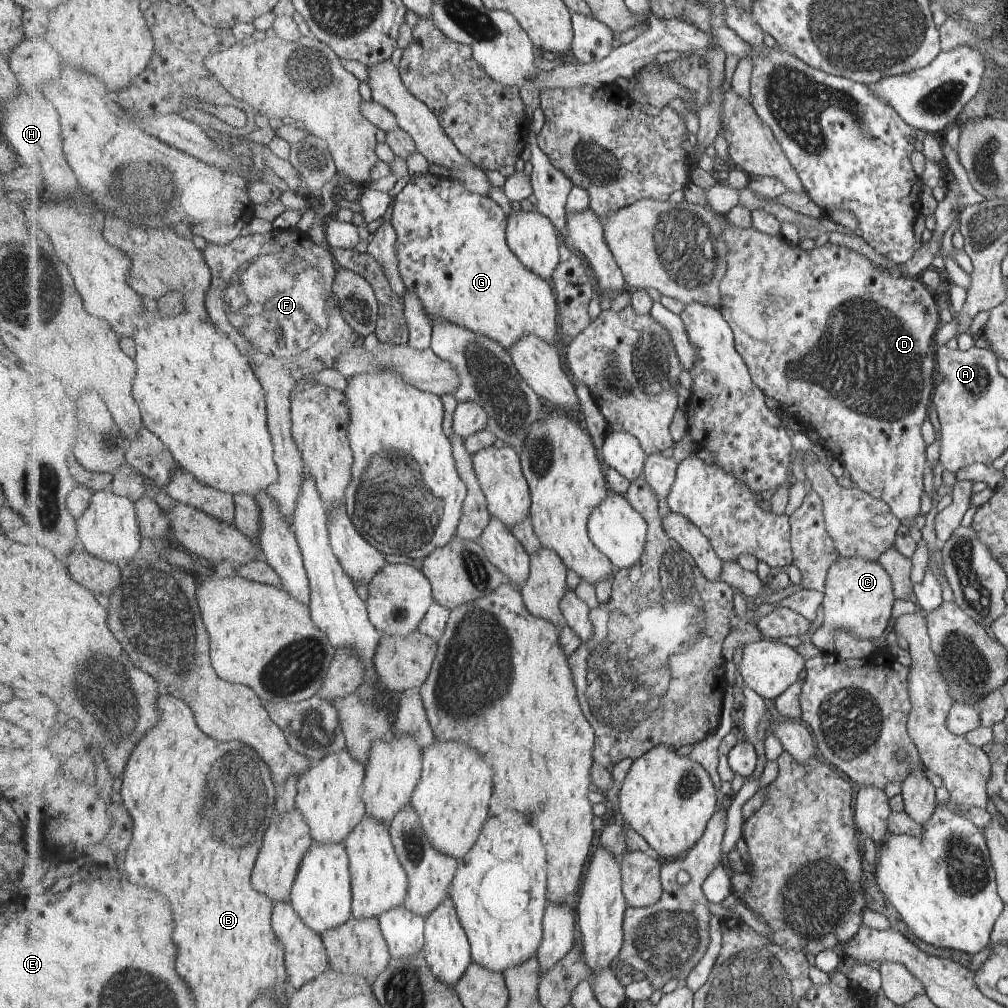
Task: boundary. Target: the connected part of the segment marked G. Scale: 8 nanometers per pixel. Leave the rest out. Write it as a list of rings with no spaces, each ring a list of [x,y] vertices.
[[[429,173],[418,177],[410,177],[402,191],[395,196],[392,210],[391,221],[398,234],[397,252],[401,276],[403,277],[407,290],[415,291],[421,297],[423,306],[428,312],[432,324],[435,324],[437,320],[443,322],[444,318],[445,321],[451,321],[452,323],[476,332],[478,335],[483,335],[500,342],[509,352],[513,345],[518,344],[521,337],[527,337],[529,335],[540,336],[550,343],[557,342],[560,338],[561,330],[560,323],[557,322],[557,318],[559,318],[559,312],[557,312],[559,305],[558,298],[555,298],[555,292],[553,292],[554,288],[549,286],[549,281],[546,278],[543,278],[535,271],[529,270],[512,251],[512,247],[508,243],[507,234],[508,214],[503,212],[503,208],[495,200],[491,200],[488,195],[471,192],[459,179],[454,177],[438,177],[437,175]]]

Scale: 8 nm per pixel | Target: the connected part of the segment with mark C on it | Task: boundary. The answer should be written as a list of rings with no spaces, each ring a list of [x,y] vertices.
[[[841,556],[829,569],[826,580],[825,598],[822,604],[824,610],[825,630],[836,632],[846,630],[856,637],[881,642],[890,628],[889,612],[893,606],[893,591],[888,571],[878,561],[863,557]]]

